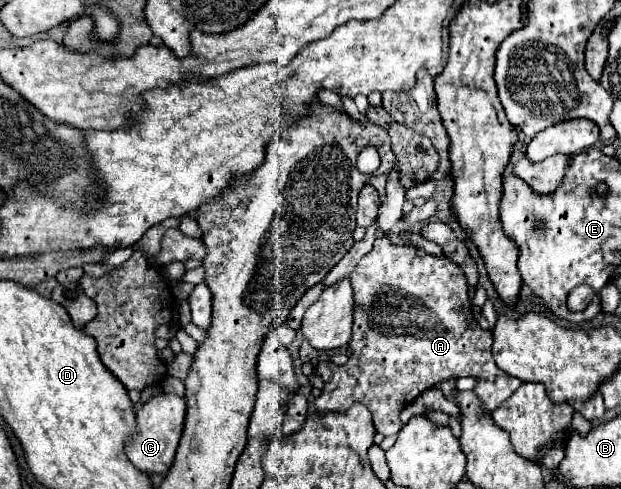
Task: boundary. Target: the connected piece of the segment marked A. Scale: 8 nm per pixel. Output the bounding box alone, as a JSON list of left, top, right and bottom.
[315,237,521,435]

